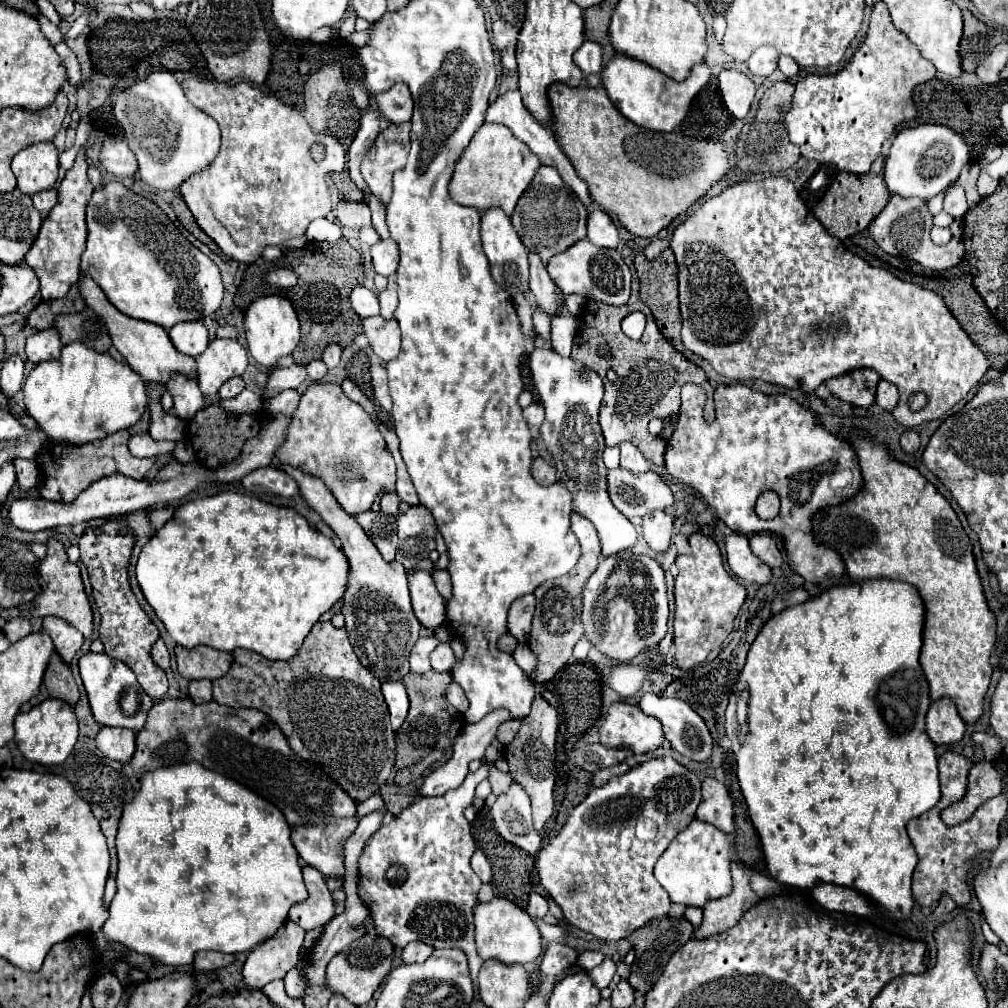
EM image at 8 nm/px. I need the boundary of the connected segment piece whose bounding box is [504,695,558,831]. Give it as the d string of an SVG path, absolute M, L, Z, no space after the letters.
M536 695L530 715L522 719L520 731L516 733L514 741L504 751L504 757L506 757L508 765L510 765L512 779L518 781L532 799L532 815L534 815L536 831L540 831L554 813L556 733L558 733L558 713L556 713L556 709L546 699Z

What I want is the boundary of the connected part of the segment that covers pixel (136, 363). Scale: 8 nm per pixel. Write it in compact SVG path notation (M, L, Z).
M80 275L78 279L78 287L80 287L80 293L86 301L88 307L92 307L92 311L96 311L106 329L108 329L108 335L112 339L112 345L126 357L128 365L138 373L142 375L144 381L160 381L164 387L166 387L166 381L170 377L170 373L182 373L182 375L188 375L188 377L194 377L196 379L196 361L188 355L182 355L174 349L172 341L168 339L168 333L166 329L162 329L160 325L154 325L154 323L148 323L148 321L136 321L136 319L126 319L128 315L120 313L110 301L108 297L104 295L104 291L88 277L88 275Z

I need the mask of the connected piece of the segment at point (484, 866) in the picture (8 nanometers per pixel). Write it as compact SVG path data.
M480 849L472 855L472 869L474 869L474 873L476 873L484 883L490 881L490 877L492 877L492 869L490 869L490 863L488 863L486 855L484 855Z

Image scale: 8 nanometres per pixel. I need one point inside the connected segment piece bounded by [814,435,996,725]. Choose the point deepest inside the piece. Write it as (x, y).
(898, 526)

